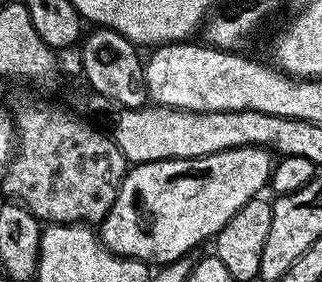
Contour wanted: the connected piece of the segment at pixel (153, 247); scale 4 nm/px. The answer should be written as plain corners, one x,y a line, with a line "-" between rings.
243,146
207,157
164,159
134,164
127,172
116,195
115,204
99,225
101,241
109,251
125,258
135,258
150,266
165,266
184,258
189,249
205,239
214,238
247,203
265,189
272,171
272,154
264,147

